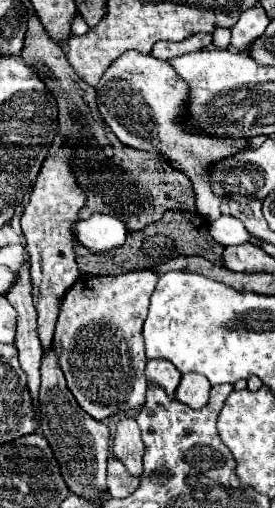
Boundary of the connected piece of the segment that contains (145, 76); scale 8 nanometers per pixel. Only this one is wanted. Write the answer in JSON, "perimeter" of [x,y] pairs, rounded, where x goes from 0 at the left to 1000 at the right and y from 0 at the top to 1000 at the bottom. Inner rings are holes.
{"perimeter":[[[455,100],[440,112],[396,128],[353,163],[353,203],[375,234],[433,270],[440,281],[520,297],[578,297],[636,333],[665,337],[709,368],[709,404],[745,431],[771,437],[804,425],[804,392],[775,384],[745,352],[760,321],[847,305],[862,293],[891,289],[898,278],[869,274],[767,274],[724,262],[687,262],[665,254],[658,234],[673,226],[680,167],[644,152],[615,124],[564,116],[556,108],[513,108],[505,100]]]}

